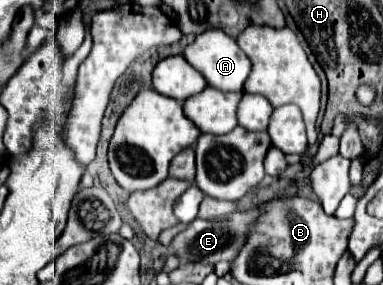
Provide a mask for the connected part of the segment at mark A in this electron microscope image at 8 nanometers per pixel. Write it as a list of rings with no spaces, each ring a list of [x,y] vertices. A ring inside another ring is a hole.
[[[215,28],[205,30],[205,34],[199,34],[195,42],[185,48],[183,56],[195,70],[199,70],[205,76],[211,88],[219,88],[225,92],[243,90],[243,82],[251,72],[251,60],[247,58],[247,54],[237,46],[233,38],[229,38],[223,30],[215,30]]]

